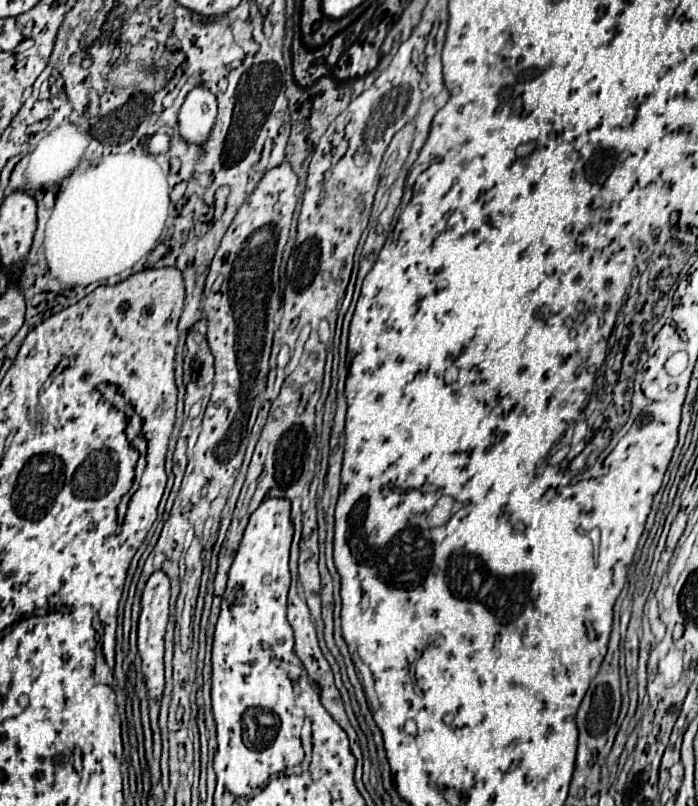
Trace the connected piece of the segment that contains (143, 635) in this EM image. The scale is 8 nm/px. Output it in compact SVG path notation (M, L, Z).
M155 572L143 590L141 598L141 612L137 628L137 648L141 658L143 658L143 674L149 690L149 706L151 712L159 712L159 702L163 696L165 688L165 676L163 676L163 636L169 620L169 578L165 572Z

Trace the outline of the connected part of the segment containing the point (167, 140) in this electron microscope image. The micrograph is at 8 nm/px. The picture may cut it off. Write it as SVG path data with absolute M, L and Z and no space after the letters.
M157 132L157 134L153 134L153 136L149 138L147 150L149 150L151 154L163 154L163 152L169 150L169 146L171 146L171 136Z

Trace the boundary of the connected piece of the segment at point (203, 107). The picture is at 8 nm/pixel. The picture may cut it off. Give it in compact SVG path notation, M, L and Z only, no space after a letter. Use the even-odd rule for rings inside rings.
M195 88L189 92L187 100L179 112L179 132L189 142L205 142L209 130L213 128L217 116L217 102L211 92Z

